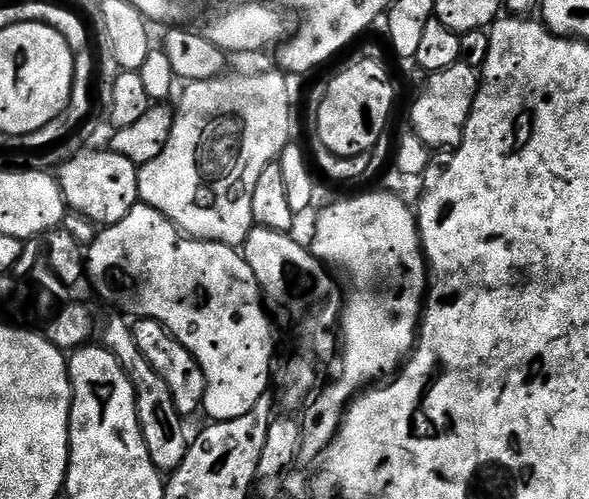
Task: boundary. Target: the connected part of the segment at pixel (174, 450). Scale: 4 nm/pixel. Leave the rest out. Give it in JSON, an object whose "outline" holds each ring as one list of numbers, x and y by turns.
{"outline":[[117,317,107,324,101,341,106,349,112,352,112,356,116,356,116,360,122,365,126,375,130,377,130,383,136,396,136,412,140,420,144,444,148,444,148,456,152,456,152,464,156,464,156,468,163,472,173,472,176,468,180,468,190,447,188,434,186,438,186,426,182,423,185,422,183,415,179,414,172,400,172,392,168,392,168,384,160,380,152,364,144,360,144,352,136,348,136,340,130,331,131,323,125,317]]}

